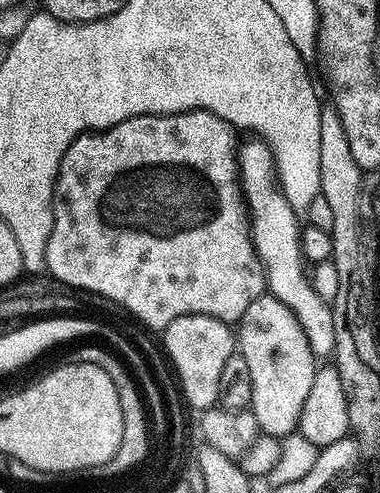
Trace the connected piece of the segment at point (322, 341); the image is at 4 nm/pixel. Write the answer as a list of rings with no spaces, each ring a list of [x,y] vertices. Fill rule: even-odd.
[[[250,140],[238,149],[240,181],[251,219],[252,241],[263,261],[263,273],[267,276],[270,297],[281,300],[297,316],[316,352],[334,351],[334,312],[332,307],[311,287],[310,277],[305,273],[303,253],[299,247],[301,222],[289,208],[275,173],[275,157],[262,140]]]

